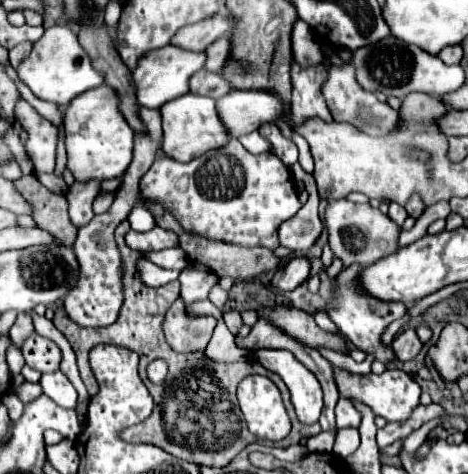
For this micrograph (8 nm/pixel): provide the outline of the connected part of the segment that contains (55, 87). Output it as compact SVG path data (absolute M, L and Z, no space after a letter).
M54 25L46 29L40 41L34 43L32 53L22 61L22 65L18 65L16 71L36 97L56 105L68 105L76 95L104 83L104 73L92 67L90 55L78 43L76 33L66 25Z

